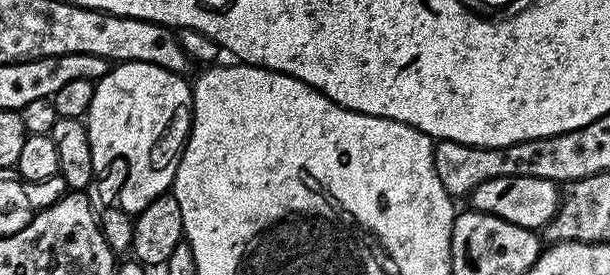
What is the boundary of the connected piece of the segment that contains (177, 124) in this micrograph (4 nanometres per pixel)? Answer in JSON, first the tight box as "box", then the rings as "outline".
{"box":[84,62,194,216],"outline":[[[119,62],[113,68],[110,69],[107,74],[94,82],[94,95],[92,96],[92,104],[90,105],[89,112],[86,113],[84,123],[87,132],[88,144],[91,148],[92,164],[96,168],[110,168],[115,165],[114,162],[117,158],[123,158],[126,161],[124,165],[124,177],[122,180],[122,187],[118,193],[118,203],[122,211],[131,216],[137,216],[144,212],[146,208],[154,200],[160,197],[162,194],[167,193],[174,185],[174,177],[176,176],[176,168],[178,167],[178,161],[182,159],[182,152],[186,144],[186,137],[190,135],[190,123],[192,121],[192,115],[194,113],[194,92],[189,81],[180,74],[173,74],[171,70],[165,70],[160,68],[156,64],[151,62]]]}

